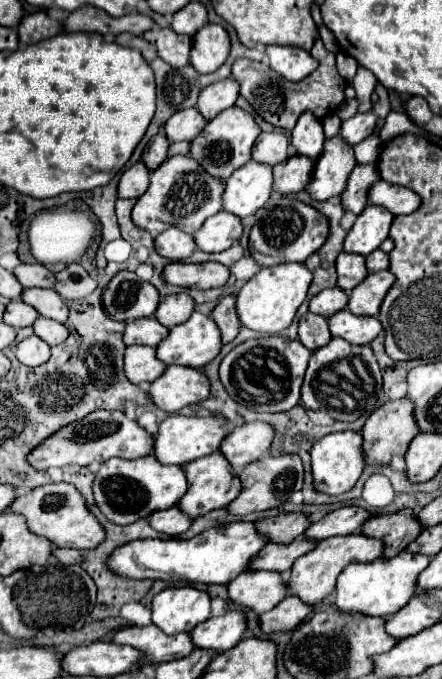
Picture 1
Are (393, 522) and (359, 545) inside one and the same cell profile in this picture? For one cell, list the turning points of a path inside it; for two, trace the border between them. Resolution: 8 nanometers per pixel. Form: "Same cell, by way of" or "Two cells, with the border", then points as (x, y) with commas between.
Two cells, with the border (361, 532), (364, 533), (365, 536), (373, 537), (374, 539), (384, 542), (384, 556)

